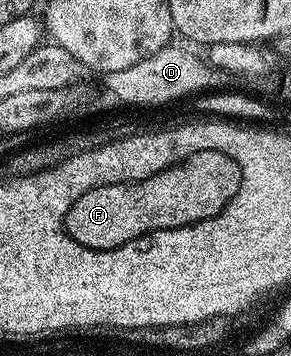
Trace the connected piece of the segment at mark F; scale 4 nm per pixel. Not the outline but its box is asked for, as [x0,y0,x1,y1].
[64,150,240,250]

